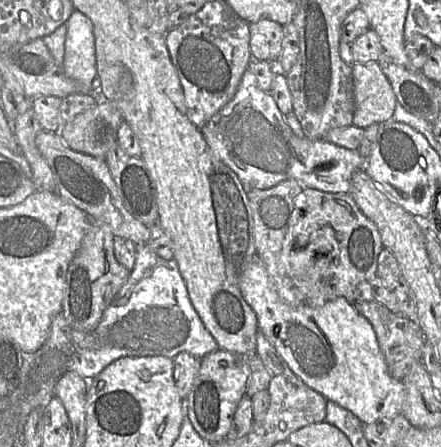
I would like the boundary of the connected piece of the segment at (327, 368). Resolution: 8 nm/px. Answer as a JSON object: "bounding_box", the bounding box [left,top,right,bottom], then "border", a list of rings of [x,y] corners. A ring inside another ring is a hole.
{"bounding_box":[239,256,405,424],"border":[[[255,256],[243,269],[240,278],[239,278],[239,288],[241,294],[245,301],[251,306],[254,310],[257,320],[258,320],[258,330],[261,331],[274,345],[278,355],[281,360],[288,366],[288,368],[298,376],[303,383],[309,388],[313,389],[317,393],[323,395],[326,400],[333,401],[340,405],[341,407],[349,410],[353,413],[363,424],[373,423],[377,420],[383,418],[390,418],[395,415],[401,414],[402,405],[405,395],[404,385],[401,380],[394,379],[388,373],[387,364],[385,357],[379,347],[376,333],[370,324],[370,322],[361,316],[354,308],[353,304],[346,300],[344,297],[338,297],[334,300],[328,301],[323,306],[320,307],[310,307],[310,306],[297,306],[292,307],[284,303],[278,296],[267,272],[265,264],[262,260]]]}

